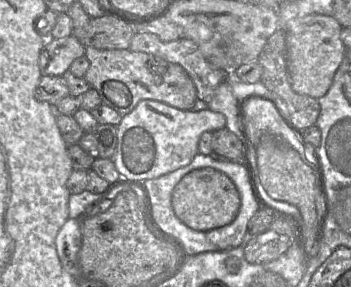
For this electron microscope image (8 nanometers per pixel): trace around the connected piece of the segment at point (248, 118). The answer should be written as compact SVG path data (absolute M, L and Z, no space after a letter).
M248 96L241 100L240 109L247 137L255 148L262 136L279 136L314 170L313 162L306 156L305 140L300 131L281 117L271 101L262 97Z

